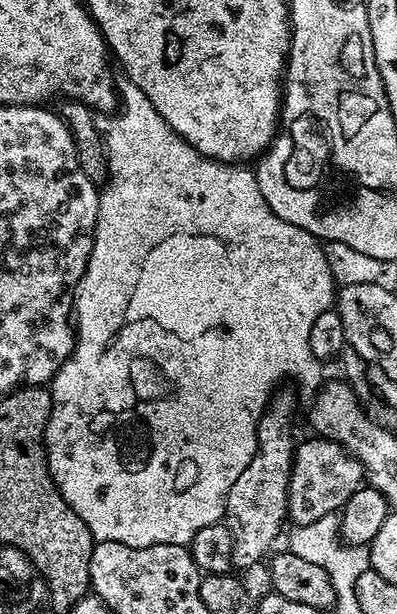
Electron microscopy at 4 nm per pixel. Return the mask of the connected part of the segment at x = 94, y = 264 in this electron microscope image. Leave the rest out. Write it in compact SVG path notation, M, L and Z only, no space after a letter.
M123 77L118 80L117 95L121 100L117 110L98 120L99 129L103 137L103 150L105 152L105 182L102 184L99 192L99 208L97 209L97 221L95 222L93 249L83 274L87 278L87 357L79 357L79 350L75 347L73 353L65 361L65 366L71 367L71 377L63 377L62 373L58 371L49 384L51 416L47 422L47 434L45 436L47 468L51 471L51 476L61 493L61 497L65 497L65 501L71 506L73 513L77 513L77 517L81 517L81 521L85 521L92 540L101 543L117 541L121 545L129 545L130 547L148 547L149 545L161 545L162 543L187 545L190 544L194 535L201 533L201 529L205 529L205 525L213 525L224 518L223 506L227 503L229 489L233 485L233 481L237 481L237 477L241 477L241 472L245 470L245 465L249 465L249 461L253 461L255 450L259 444L257 441L259 418L263 410L266 409L267 402L271 400L272 395L275 394L277 388L282 384L279 382L287 378L296 379L301 386L308 387L308 392L311 393L318 391L324 382L324 364L317 357L313 357L313 353L309 349L309 329L313 329L313 321L317 321L317 317L321 317L321 313L332 310L333 304L337 299L337 284L330 273L329 264L320 240L311 235L307 230L301 229L300 226L292 225L289 221L284 221L273 213L268 202L265 201L265 197L261 194L259 183L255 179L254 170L234 163L216 163L214 159L204 159L202 153L197 149L193 149L193 145L189 145L184 141L167 124L165 117L161 117L161 113L157 113L157 109L153 109L149 97L145 97L145 93L141 93L141 89L137 89L137 85L133 85L131 79Z

